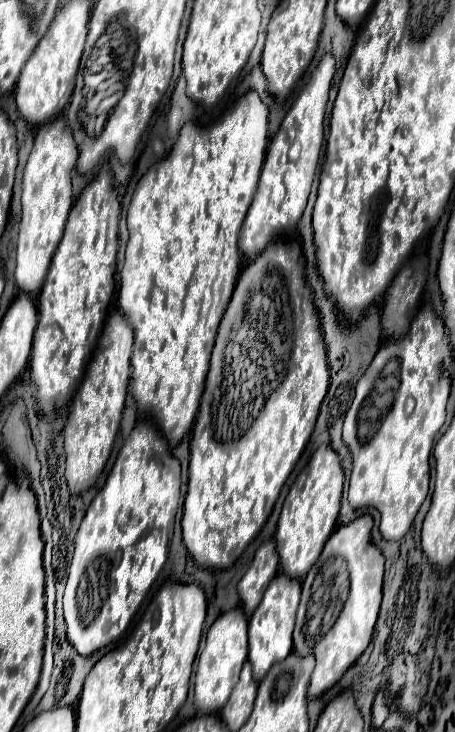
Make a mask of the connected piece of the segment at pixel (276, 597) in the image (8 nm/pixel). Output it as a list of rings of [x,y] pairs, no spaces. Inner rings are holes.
[[[278,573],[260,601],[258,609],[254,611],[248,623],[248,661],[252,663],[252,675],[256,681],[268,673],[274,663],[284,661],[292,653],[292,629],[294,629],[294,615],[300,601],[300,581],[290,579],[284,573]]]

